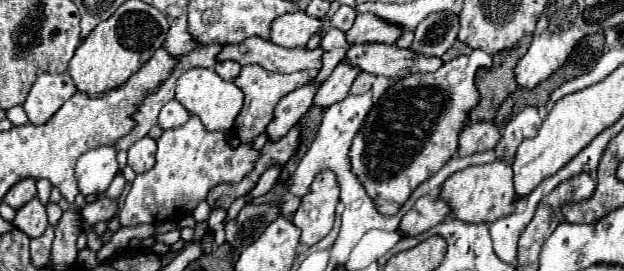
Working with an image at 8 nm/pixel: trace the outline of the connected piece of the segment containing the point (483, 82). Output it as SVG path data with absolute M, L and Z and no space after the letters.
M526 34L520 38L520 42L514 48L496 52L492 68L478 72L476 88L480 92L480 102L476 108L470 110L466 124L480 122L480 120L492 120L498 106L504 102L504 98L508 98L518 88L514 80L514 66L518 64L518 58L526 54L530 46L530 38L532 34Z

